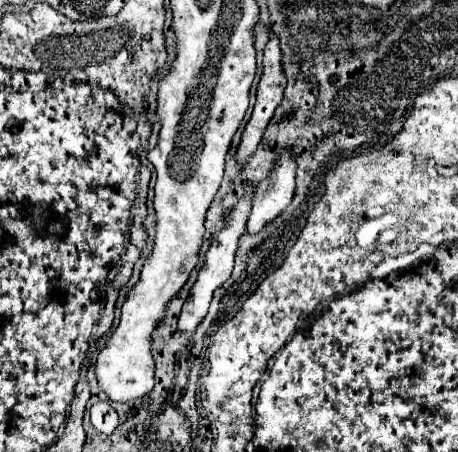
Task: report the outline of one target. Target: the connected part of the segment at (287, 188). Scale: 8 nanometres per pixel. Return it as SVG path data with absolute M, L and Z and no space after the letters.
M283 153L281 161L273 167L271 175L259 183L251 215L247 219L247 233L255 235L263 231L275 217L289 207L295 193L295 161L289 153Z

